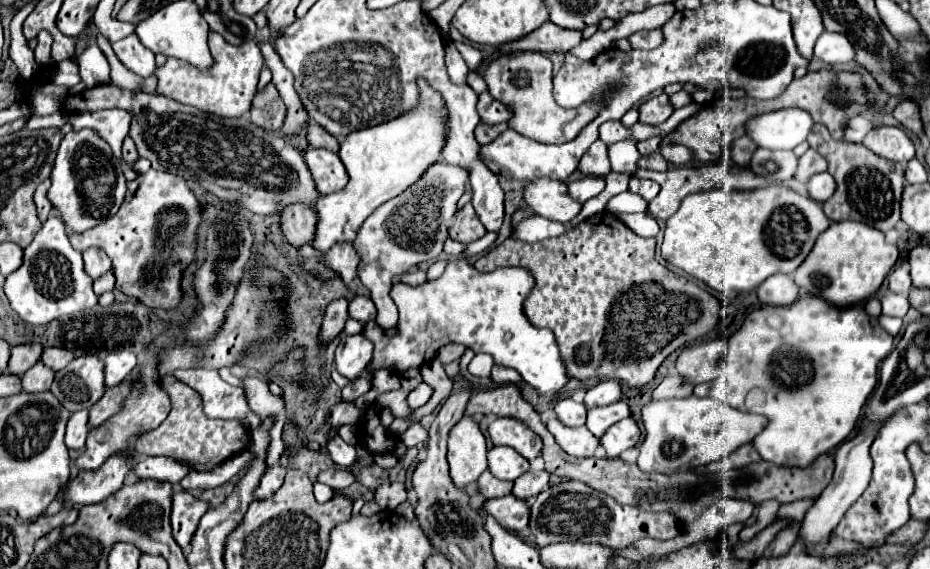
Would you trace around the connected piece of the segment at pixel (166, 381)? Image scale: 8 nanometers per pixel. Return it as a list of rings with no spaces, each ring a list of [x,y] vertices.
[[[160,376],[160,388],[170,396],[172,410],[168,418],[154,428],[152,432],[142,432],[134,440],[134,450],[142,456],[168,456],[172,460],[180,460],[194,470],[208,472],[214,470],[220,462],[236,456],[238,452],[248,450],[250,444],[250,428],[240,424],[240,420],[212,420],[202,412],[202,400],[196,390],[176,380],[174,376]]]

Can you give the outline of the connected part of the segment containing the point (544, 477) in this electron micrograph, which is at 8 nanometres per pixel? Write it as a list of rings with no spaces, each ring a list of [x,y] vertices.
[[[528,470],[528,472],[524,472],[524,476],[514,480],[512,494],[516,498],[526,500],[526,498],[532,498],[532,496],[540,494],[544,488],[548,488],[548,472],[546,470],[540,470],[540,472]]]

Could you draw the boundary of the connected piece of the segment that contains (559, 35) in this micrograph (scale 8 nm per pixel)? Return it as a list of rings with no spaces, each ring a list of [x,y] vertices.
[[[544,22],[540,28],[536,28],[536,32],[530,32],[528,36],[524,36],[524,40],[514,40],[514,44],[502,44],[496,54],[482,60],[476,74],[484,74],[484,70],[488,68],[490,62],[494,62],[498,56],[504,56],[510,52],[518,52],[518,50],[538,50],[538,52],[546,52],[546,54],[548,52],[568,52],[570,48],[578,46],[580,42],[582,42],[582,32],[564,30],[560,26],[556,28],[556,24],[552,24],[552,22]]]

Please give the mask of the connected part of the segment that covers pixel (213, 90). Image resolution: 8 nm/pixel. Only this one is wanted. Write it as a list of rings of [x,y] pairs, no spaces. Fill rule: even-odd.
[[[210,34],[210,50],[216,58],[216,64],[210,70],[196,70],[178,58],[168,58],[168,62],[158,68],[154,74],[158,76],[158,92],[170,96],[182,104],[196,106],[204,112],[212,112],[222,118],[238,118],[250,110],[250,102],[256,94],[258,76],[262,70],[262,52],[258,44],[252,40],[248,44],[232,46],[220,34]]]

